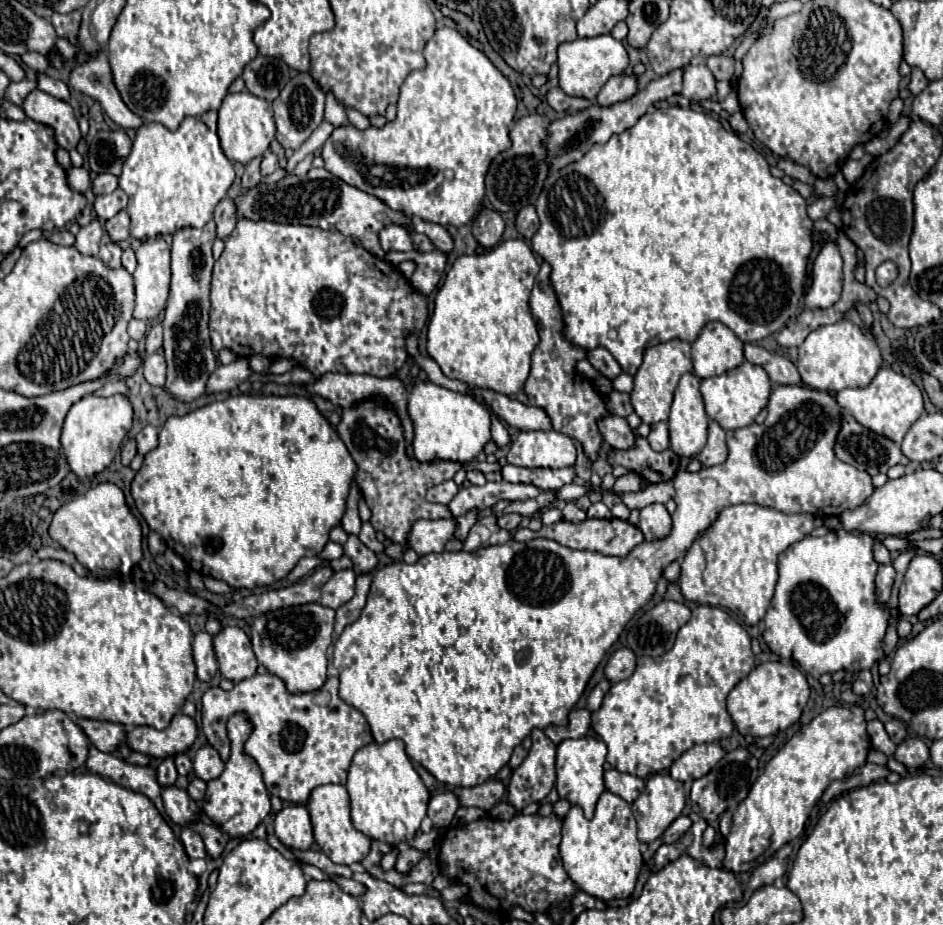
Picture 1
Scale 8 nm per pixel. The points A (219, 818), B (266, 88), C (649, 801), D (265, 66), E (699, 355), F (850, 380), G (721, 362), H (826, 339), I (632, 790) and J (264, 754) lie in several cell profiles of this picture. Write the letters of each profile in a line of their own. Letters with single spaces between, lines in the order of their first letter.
A
B D
C
E G
F H
I
J

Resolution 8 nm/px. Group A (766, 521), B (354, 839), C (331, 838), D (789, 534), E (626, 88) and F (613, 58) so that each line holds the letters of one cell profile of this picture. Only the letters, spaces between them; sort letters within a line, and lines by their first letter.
A D
B C
E
F

